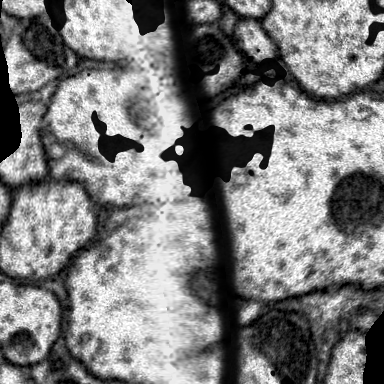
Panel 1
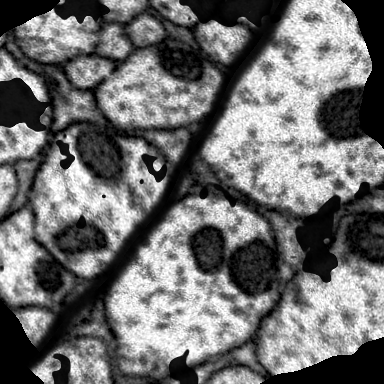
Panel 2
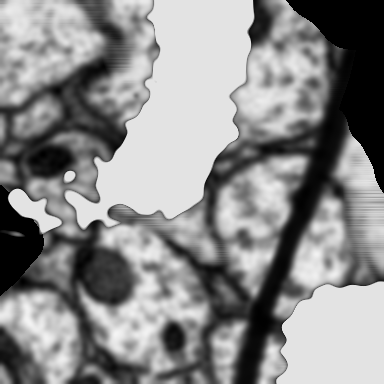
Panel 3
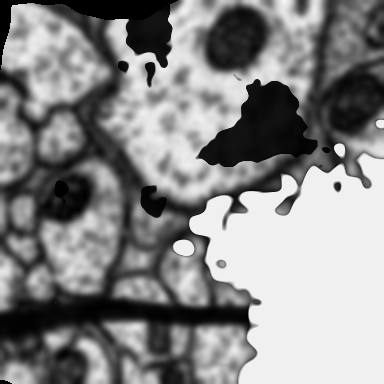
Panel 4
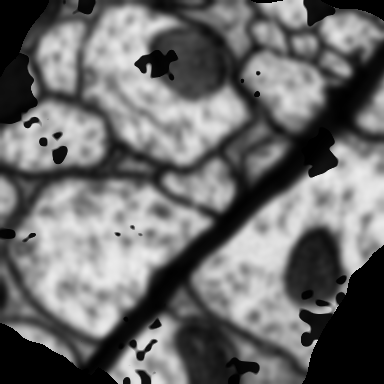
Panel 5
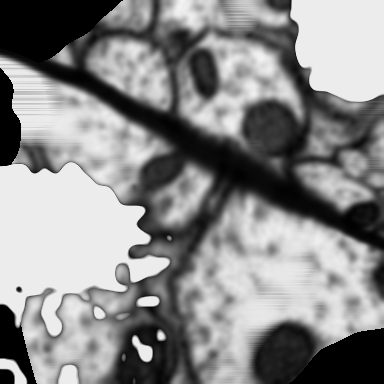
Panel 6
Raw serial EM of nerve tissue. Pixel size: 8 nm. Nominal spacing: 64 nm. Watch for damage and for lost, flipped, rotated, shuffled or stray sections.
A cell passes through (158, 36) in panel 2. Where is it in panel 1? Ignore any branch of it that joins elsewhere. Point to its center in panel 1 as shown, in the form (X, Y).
(199, 11)

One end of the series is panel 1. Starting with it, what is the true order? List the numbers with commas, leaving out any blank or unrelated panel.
1, 5, 3, 6, 4, 2

